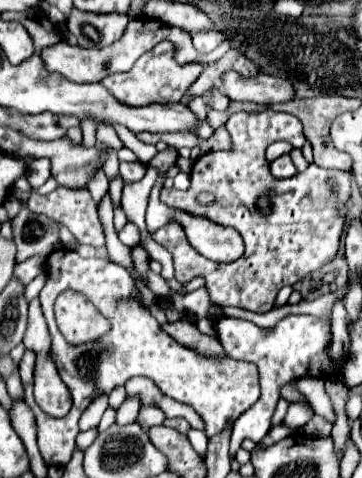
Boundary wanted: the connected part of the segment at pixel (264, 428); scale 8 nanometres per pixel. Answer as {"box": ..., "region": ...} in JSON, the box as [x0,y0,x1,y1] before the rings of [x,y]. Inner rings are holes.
{"box":[217,315,335,455],"region":[[[287,315],[281,319],[271,333],[265,333],[261,327],[257,327],[251,321],[245,319],[233,319],[225,317],[221,323],[217,323],[217,337],[227,351],[229,357],[241,359],[241,361],[251,361],[259,367],[259,382],[261,394],[259,401],[247,409],[233,427],[231,433],[231,455],[241,447],[243,439],[253,439],[259,443],[267,431],[271,429],[271,417],[279,401],[279,389],[287,385],[289,381],[303,379],[303,377],[331,377],[335,375],[335,363],[331,355],[331,321],[323,321],[311,315]]]}

